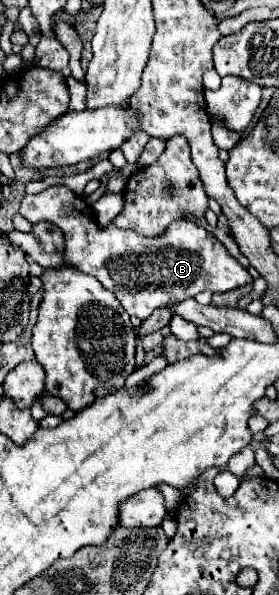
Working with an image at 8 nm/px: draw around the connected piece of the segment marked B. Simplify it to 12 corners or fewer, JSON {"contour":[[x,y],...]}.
{"contour":[[63,185],[25,195],[65,261],[147,319],[253,283],[225,245],[177,219],[155,237],[99,229]]}

